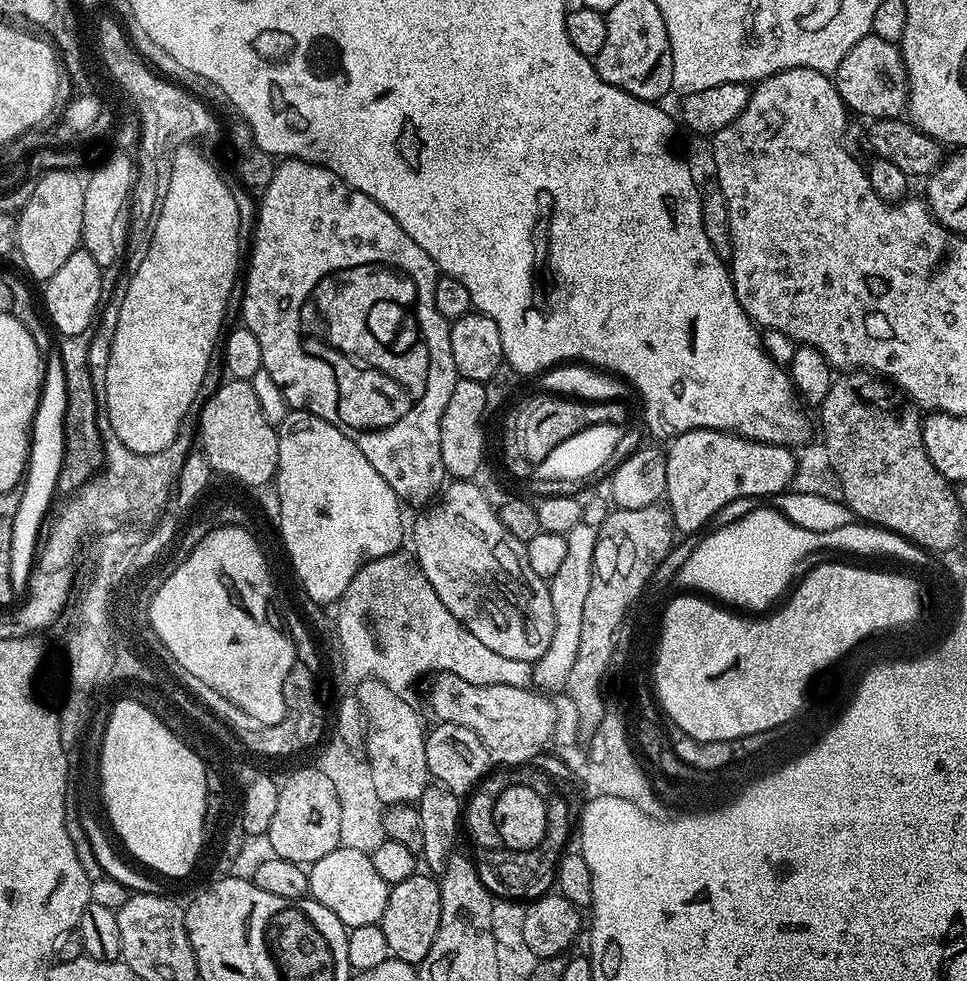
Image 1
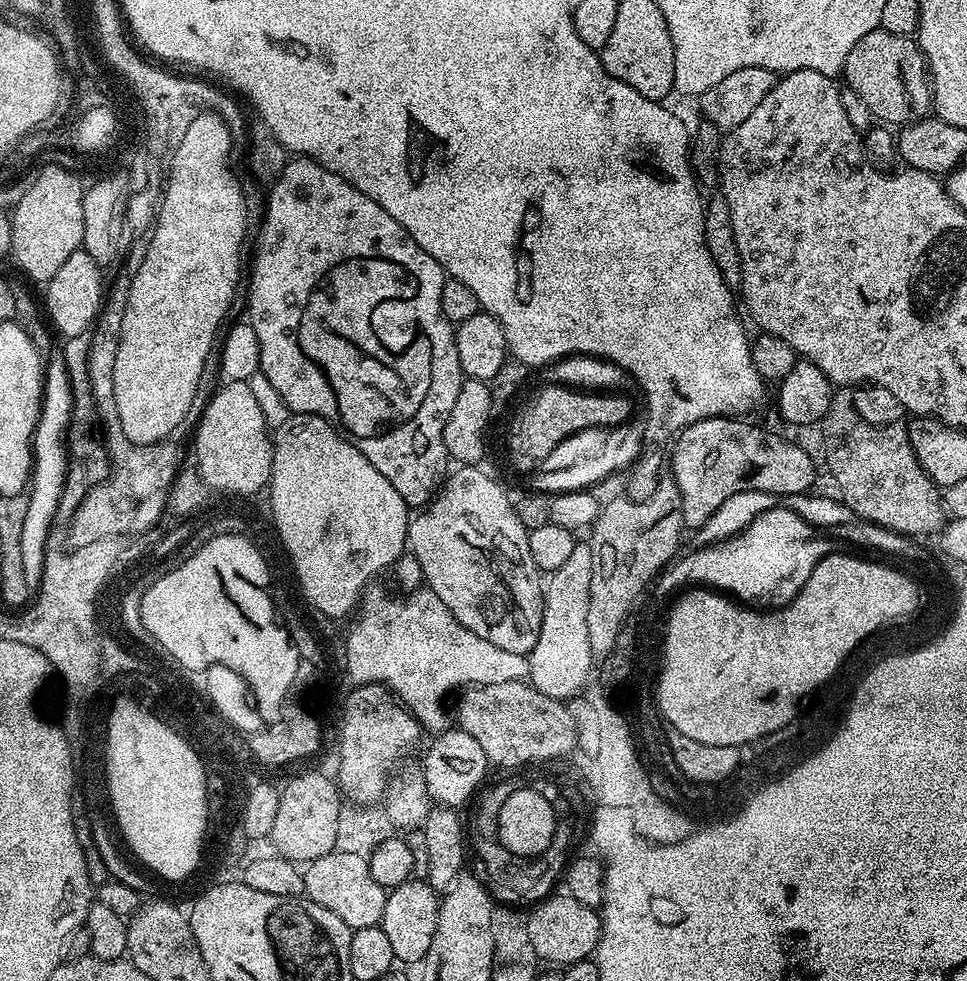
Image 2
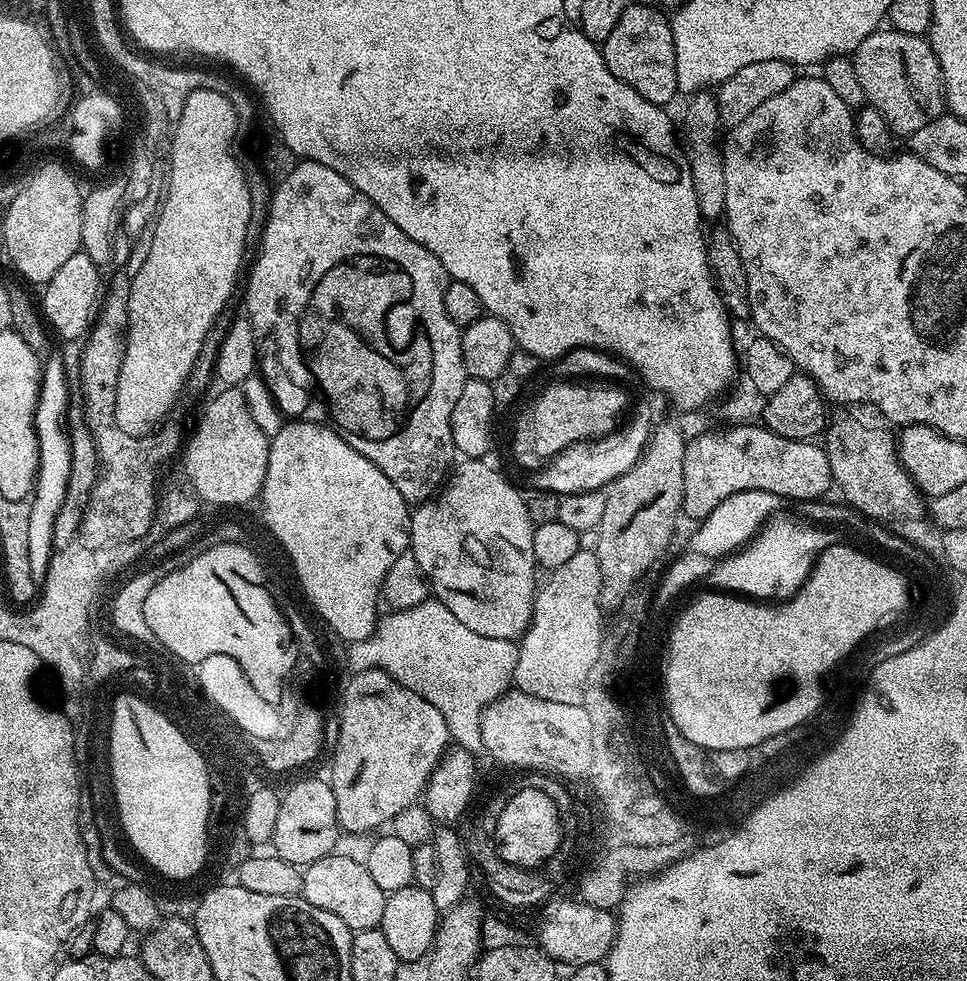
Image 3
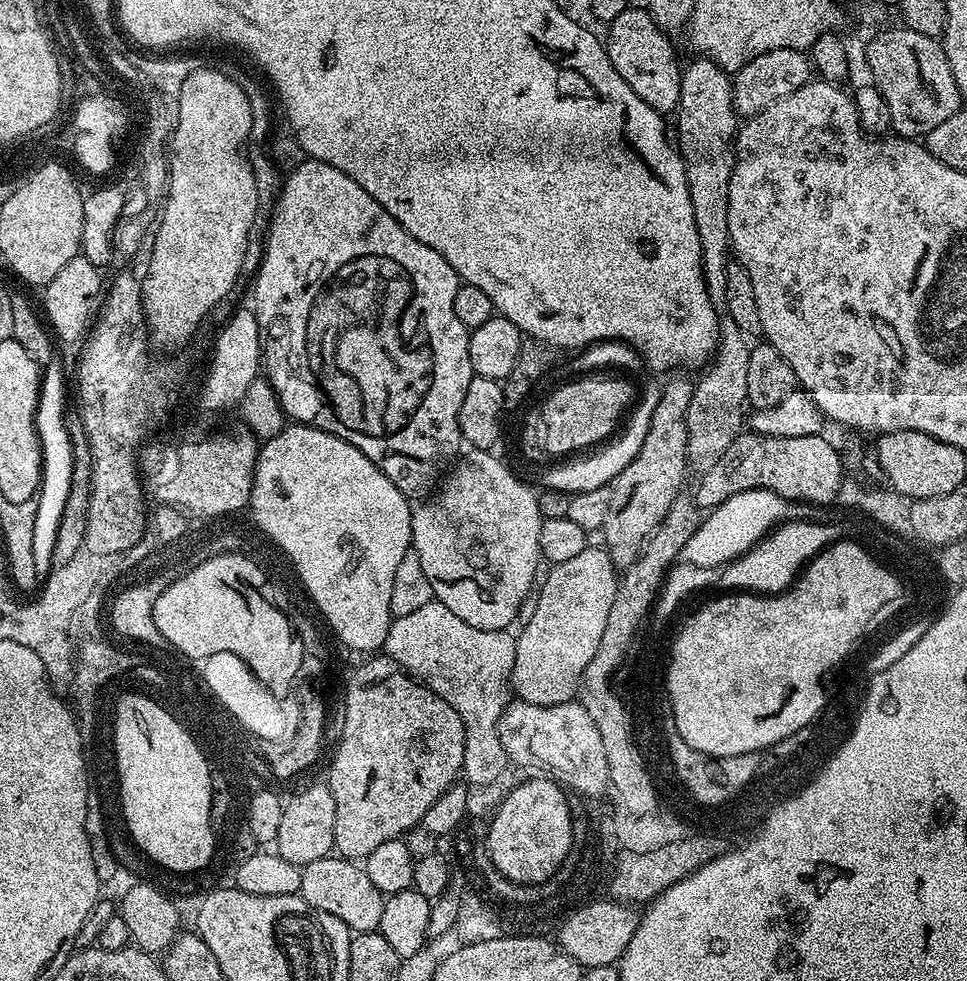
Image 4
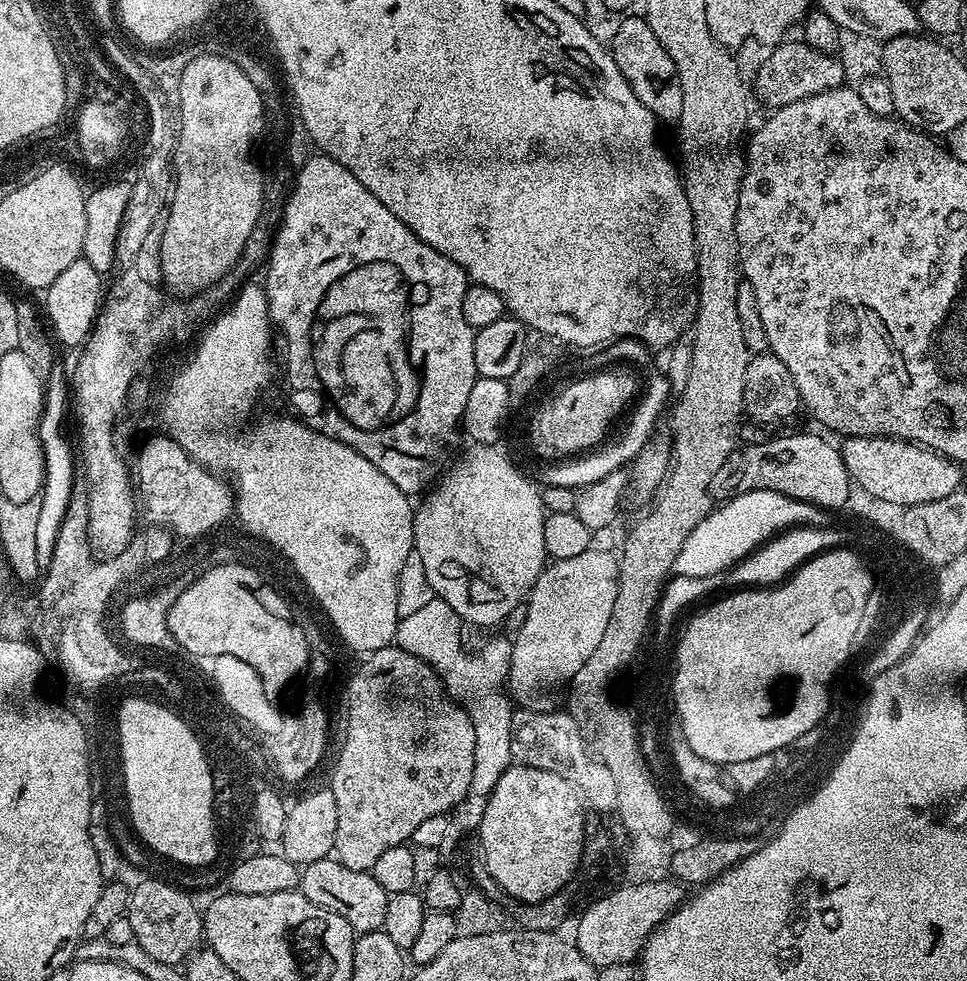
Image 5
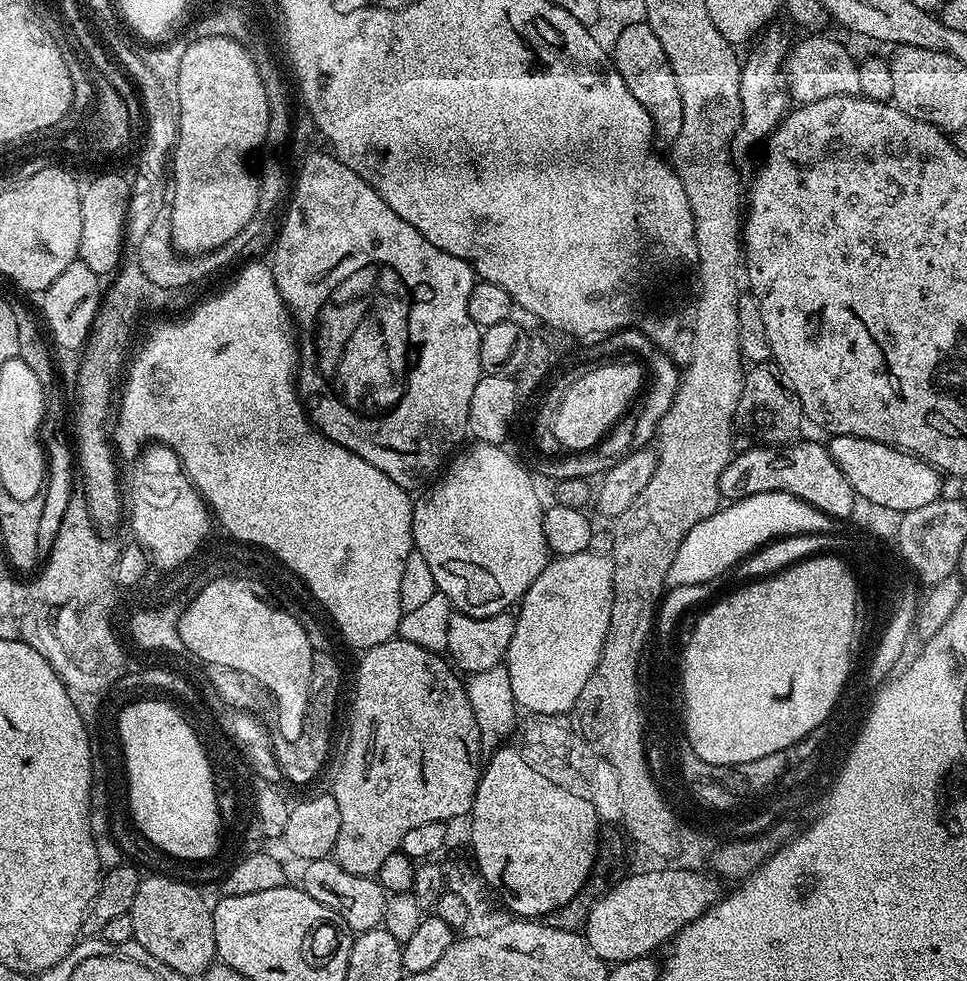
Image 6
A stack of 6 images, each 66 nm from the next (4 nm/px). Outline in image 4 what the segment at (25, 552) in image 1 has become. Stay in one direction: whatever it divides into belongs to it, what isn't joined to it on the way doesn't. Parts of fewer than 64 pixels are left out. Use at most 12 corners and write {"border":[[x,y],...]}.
{"border":[[58,360],[43,369],[36,407],[41,481],[33,561],[40,578],[70,492],[73,446]]}

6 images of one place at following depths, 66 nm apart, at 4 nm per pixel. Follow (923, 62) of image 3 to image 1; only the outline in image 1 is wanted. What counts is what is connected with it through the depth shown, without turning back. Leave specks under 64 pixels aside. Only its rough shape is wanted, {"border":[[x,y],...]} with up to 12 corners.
{"border":[[866,35],[834,73],[845,109],[905,115],[908,75],[891,40]]}

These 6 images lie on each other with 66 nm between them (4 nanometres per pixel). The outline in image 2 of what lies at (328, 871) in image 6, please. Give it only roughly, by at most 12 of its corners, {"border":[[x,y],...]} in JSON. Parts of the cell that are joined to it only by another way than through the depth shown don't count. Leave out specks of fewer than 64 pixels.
{"border":[[367,857],[307,861],[304,896],[348,929],[379,925],[388,892]]}

